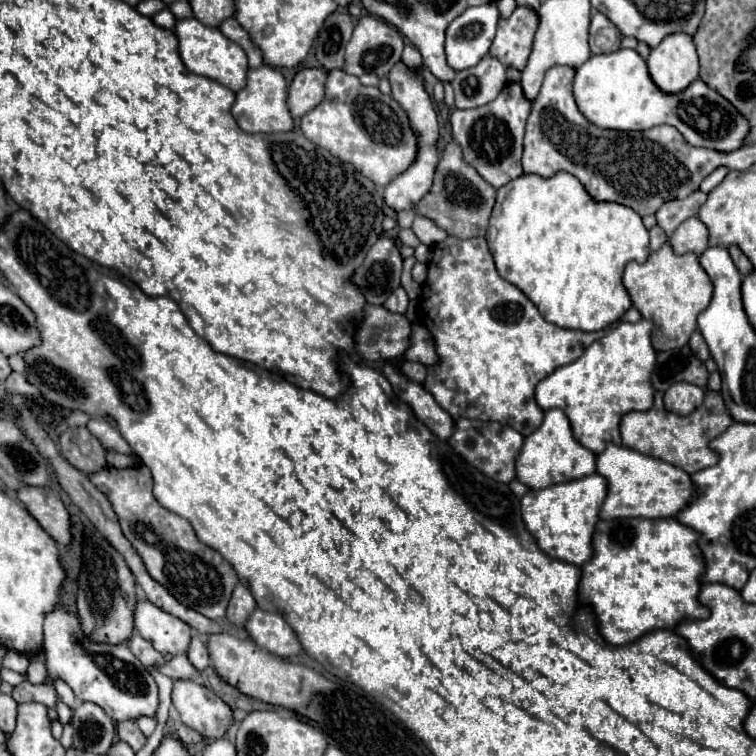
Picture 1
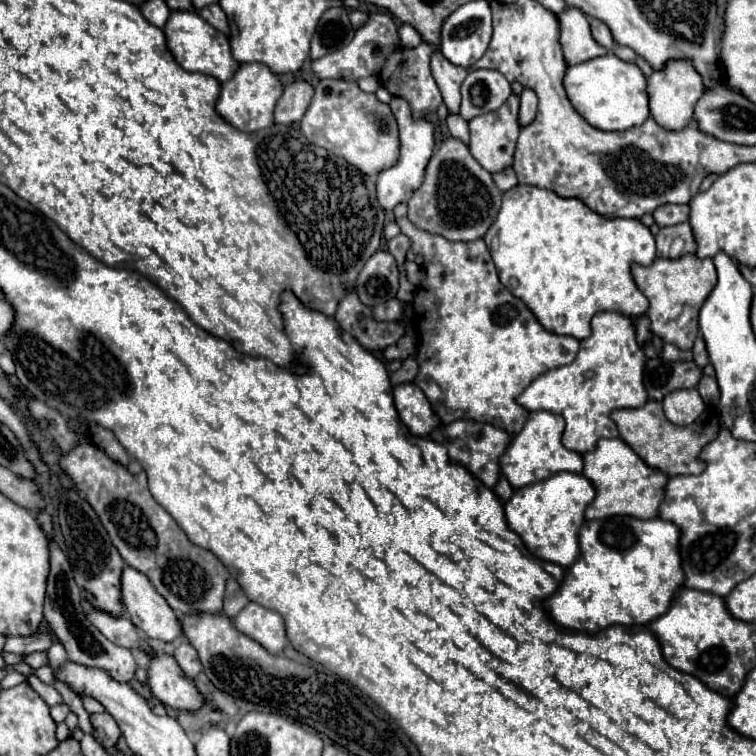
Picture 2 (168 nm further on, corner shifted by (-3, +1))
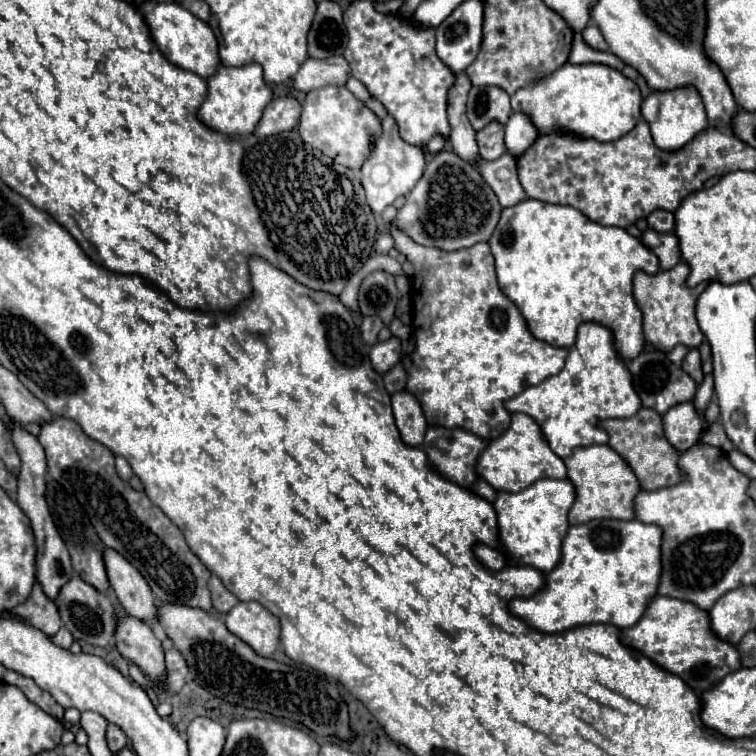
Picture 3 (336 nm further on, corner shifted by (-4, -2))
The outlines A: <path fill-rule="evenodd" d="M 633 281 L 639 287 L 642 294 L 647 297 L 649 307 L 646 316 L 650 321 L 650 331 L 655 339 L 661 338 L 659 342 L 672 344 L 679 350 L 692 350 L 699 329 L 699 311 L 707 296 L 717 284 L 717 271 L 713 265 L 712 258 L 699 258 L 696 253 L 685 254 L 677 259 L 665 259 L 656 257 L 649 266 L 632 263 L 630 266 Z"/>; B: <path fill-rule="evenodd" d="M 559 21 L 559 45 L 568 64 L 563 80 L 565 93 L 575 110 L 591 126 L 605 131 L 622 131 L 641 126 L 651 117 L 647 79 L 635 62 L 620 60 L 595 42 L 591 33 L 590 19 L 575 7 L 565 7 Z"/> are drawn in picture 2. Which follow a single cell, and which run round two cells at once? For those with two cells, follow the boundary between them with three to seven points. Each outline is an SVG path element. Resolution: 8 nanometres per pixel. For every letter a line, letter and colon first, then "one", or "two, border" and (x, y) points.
A: one
B: two, border (607, 53), (587, 59), (568, 66)

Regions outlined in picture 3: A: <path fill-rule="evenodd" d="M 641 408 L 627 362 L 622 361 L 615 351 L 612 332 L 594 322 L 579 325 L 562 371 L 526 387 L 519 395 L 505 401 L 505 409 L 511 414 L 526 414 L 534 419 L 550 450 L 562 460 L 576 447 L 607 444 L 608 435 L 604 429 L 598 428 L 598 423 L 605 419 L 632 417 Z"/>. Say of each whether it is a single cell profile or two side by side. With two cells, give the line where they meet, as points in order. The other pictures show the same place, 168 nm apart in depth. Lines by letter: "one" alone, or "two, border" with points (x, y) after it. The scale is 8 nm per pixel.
A: one

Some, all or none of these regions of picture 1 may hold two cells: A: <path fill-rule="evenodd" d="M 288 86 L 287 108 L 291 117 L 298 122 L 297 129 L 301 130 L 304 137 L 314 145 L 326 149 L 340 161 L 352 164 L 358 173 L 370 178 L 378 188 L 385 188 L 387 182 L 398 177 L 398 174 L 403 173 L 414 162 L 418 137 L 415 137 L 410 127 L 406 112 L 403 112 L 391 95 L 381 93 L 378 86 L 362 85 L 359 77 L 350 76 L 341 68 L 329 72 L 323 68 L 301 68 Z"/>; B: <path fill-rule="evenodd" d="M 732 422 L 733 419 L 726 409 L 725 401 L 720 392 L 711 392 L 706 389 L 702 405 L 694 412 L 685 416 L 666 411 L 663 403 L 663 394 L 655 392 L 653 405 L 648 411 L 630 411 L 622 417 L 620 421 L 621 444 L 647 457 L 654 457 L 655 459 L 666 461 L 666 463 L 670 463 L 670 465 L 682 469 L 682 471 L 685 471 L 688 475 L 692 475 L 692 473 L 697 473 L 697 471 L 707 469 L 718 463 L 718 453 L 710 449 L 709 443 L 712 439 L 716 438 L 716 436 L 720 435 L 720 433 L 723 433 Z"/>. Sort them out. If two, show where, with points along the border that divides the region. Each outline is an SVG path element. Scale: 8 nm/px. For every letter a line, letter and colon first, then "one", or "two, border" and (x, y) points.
A: two, border (327, 72), (321, 100), (297, 121)
B: one

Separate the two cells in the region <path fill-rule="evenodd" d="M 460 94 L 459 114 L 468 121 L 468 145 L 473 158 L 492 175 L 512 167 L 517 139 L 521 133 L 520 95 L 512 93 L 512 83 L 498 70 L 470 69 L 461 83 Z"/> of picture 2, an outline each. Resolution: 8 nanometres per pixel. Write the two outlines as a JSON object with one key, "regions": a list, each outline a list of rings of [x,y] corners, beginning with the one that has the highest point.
{"regions":[[[[470,69],[461,83],[460,94],[459,114],[469,121],[500,108],[512,94],[512,83],[498,70]]],[[[512,93],[508,96],[508,100],[505,100],[503,105],[497,108],[496,111],[475,116],[475,118],[468,121],[470,132],[468,145],[471,155],[473,155],[473,158],[492,175],[504,172],[513,165],[517,139],[521,133],[521,125],[519,125],[519,107],[520,95]]]]}

